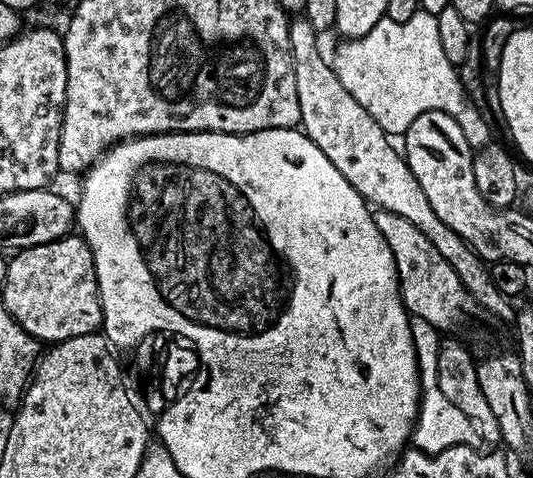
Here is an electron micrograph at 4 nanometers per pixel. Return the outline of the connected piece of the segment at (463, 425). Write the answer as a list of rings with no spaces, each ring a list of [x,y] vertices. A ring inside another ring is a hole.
[[[411,320],[413,346],[419,363],[419,417],[415,419],[415,431],[411,434],[410,443],[420,452],[428,452],[430,456],[441,450],[449,450],[449,446],[475,446],[480,443],[477,430],[465,418],[462,410],[457,410],[449,398],[445,398],[445,390],[441,390],[441,382],[437,382],[437,354],[441,343],[440,329],[429,326],[424,320]]]

